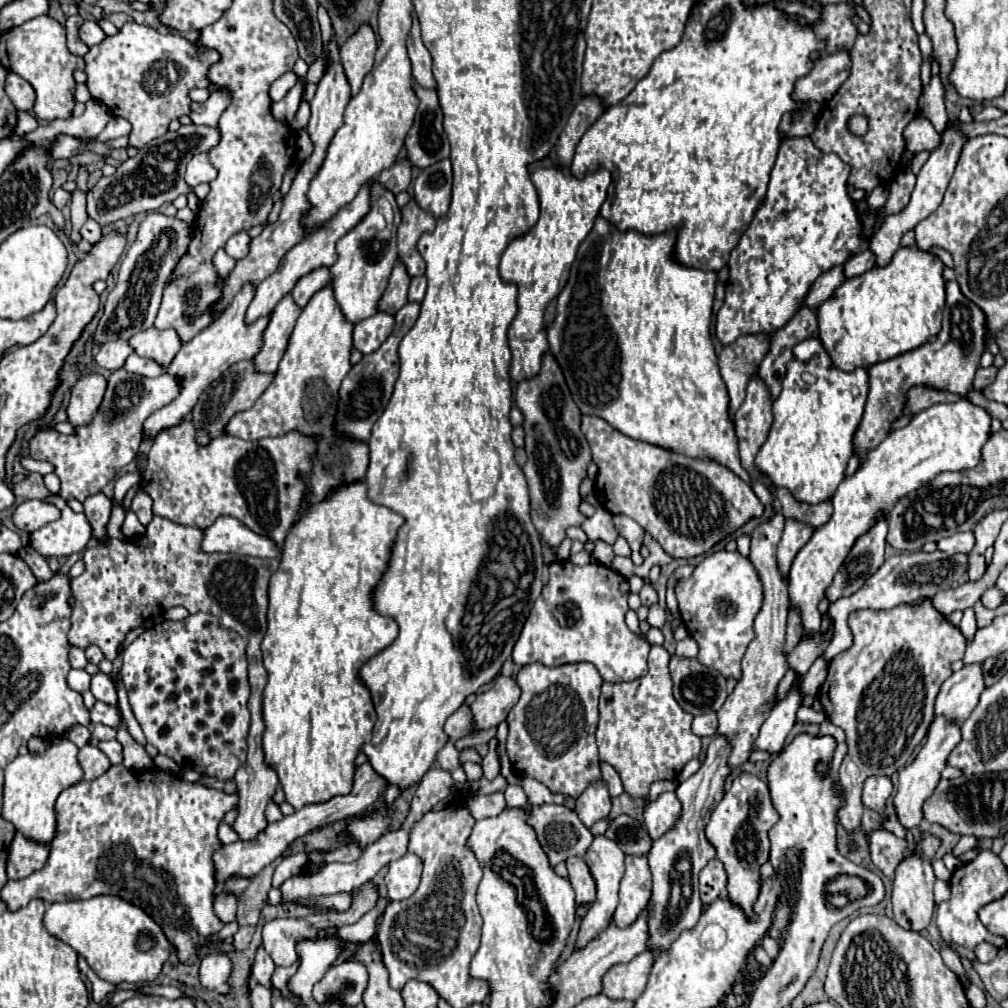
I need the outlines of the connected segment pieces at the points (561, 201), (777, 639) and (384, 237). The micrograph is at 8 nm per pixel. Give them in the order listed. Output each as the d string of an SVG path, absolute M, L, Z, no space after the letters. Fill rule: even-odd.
M545 159L531 165L531 181L539 193L541 217L527 235L511 241L501 257L501 279L505 283L515 283L519 289L519 313L509 327L509 377L513 381L525 381L539 375L541 359L549 353L547 327L543 319L545 307L557 299L561 287L565 287L569 279L569 267L573 265L577 247L593 229L595 217L607 199L611 173L597 169L595 173L587 173L583 179L575 181L571 175L565 175L553 159Z
M775 503L775 517L759 525L751 537L751 555L749 561L753 563L761 583L763 583L763 605L761 611L755 617L755 639L749 643L745 657L741 661L741 679L737 681L733 693L727 697L723 707L717 711L719 715L719 729L717 733L727 739L731 745L729 755L729 769L737 769L743 765L751 751L753 743L759 735L761 723L767 719L775 697L777 697L777 685L787 673L787 655L783 653L783 641L785 641L785 623L787 623L787 609L789 609L789 595L787 595L787 581L781 577L777 569L777 543L781 539L783 531L783 517L779 511L779 503Z
M379 181L373 183L371 189L371 211L361 219L357 227L353 227L345 237L339 239L337 243L337 261L331 267L333 275L333 295L343 311L345 319L349 323L359 323L371 315L377 313L379 299L389 283L391 269L397 261L397 225L401 223L401 213L395 203L395 195L379 185ZM385 197L393 205L393 227L387 227L385 217L377 209L377 199Z

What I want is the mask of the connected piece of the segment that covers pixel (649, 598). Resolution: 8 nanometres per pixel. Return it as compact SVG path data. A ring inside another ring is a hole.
M645 581L645 585L641 589L641 601L643 601L643 605L647 605L647 607L651 607L651 605L655 605L657 603L657 591L653 589L653 585L651 583L647 583Z

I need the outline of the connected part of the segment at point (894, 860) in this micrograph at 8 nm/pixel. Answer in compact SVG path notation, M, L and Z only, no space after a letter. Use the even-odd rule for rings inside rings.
M877 829L869 835L869 849L875 867L889 879L893 879L895 867L901 859L905 859L905 855L913 855L913 849L905 843L905 839L899 839L885 829Z

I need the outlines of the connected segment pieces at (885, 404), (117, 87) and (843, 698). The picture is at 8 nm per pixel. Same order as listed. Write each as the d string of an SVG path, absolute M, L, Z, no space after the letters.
M957 281L945 283L947 305L943 311L943 329L935 343L925 343L915 351L899 355L895 359L877 363L869 369L869 397L863 413L863 421L855 433L855 451L859 459L867 455L869 449L877 447L887 435L891 423L901 415L905 403L905 391L913 385L929 385L937 389L947 389L967 397L973 391L973 375L979 367L979 359L987 349L985 341L985 315L983 311L961 295Z
M131 21L125 23L117 35L107 37L103 43L89 49L85 55L85 85L93 99L101 101L113 115L123 117L133 125L129 145L141 149L149 141L165 135L169 121L189 115L191 89L213 87L207 79L207 71L217 59L217 51L195 47L195 43L179 33L159 33L157 29Z
M929 603L917 607L899 605L889 611L853 611L853 615L849 615L849 627L853 633L853 645L833 657L833 661L829 663L827 681L821 687L817 699L821 701L827 719L833 725L841 727L847 735L845 741L849 751L841 763L837 779L845 803L837 817L847 831L853 831L861 825L861 789L865 779L871 775L891 777L909 761L913 749L927 735L929 723L933 721L933 705L935 697L939 695L941 683L953 673L951 663L965 655L965 637Z

